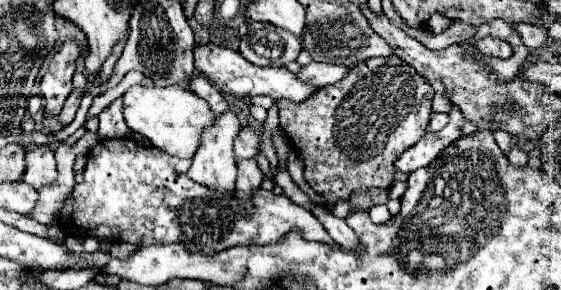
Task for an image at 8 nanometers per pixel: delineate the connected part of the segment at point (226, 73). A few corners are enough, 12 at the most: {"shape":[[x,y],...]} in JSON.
{"shape":[[206,43],[194,65],[224,95],[302,103],[318,91],[284,67]]}

